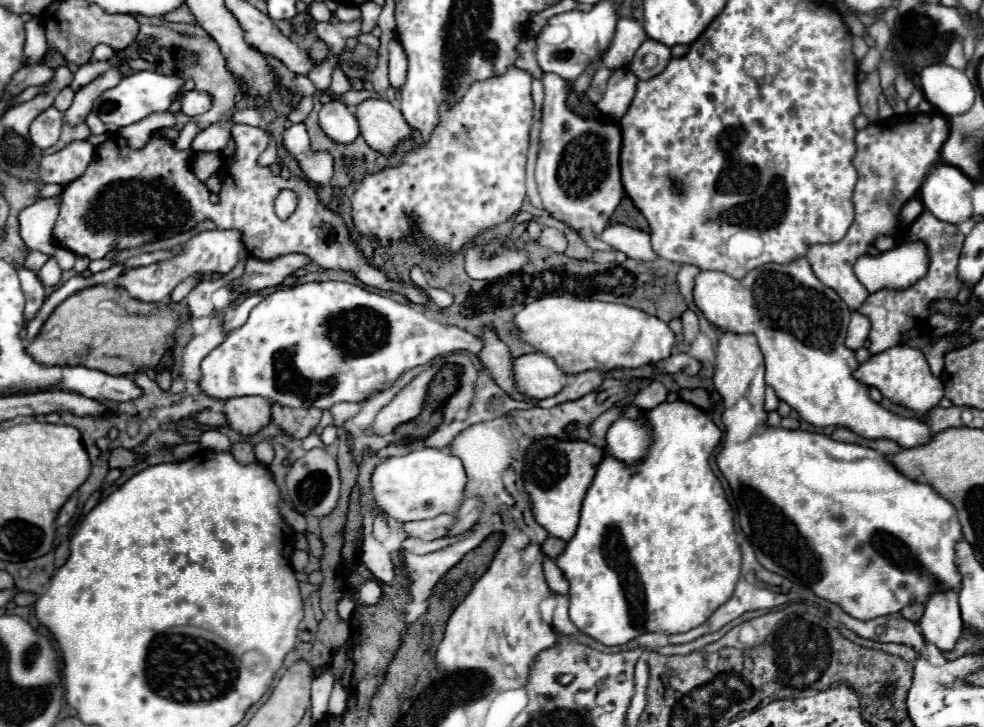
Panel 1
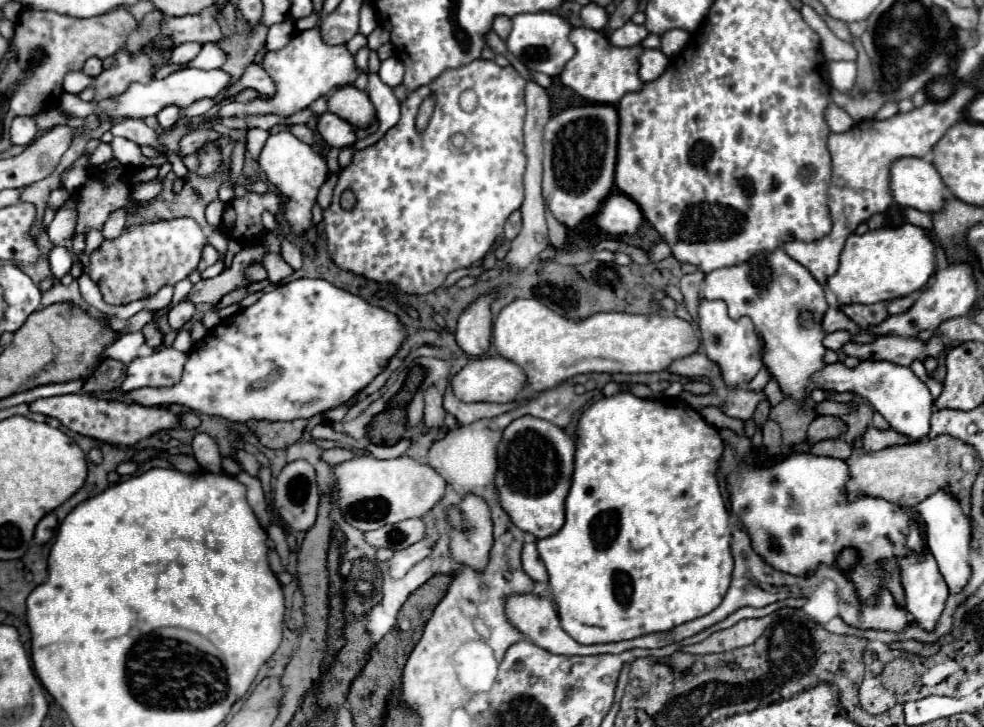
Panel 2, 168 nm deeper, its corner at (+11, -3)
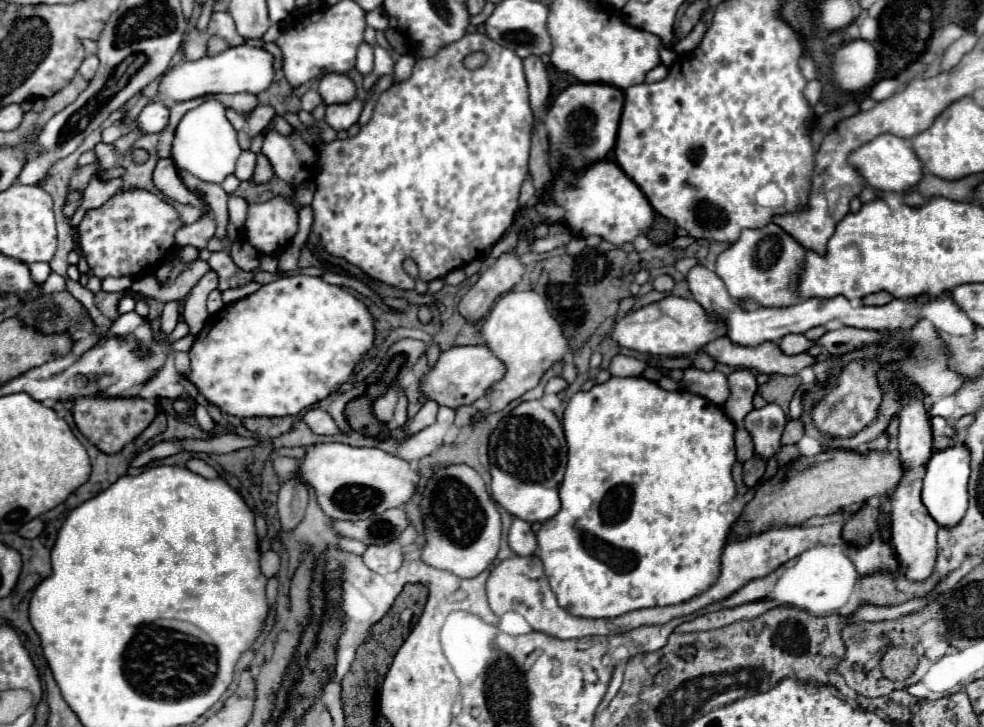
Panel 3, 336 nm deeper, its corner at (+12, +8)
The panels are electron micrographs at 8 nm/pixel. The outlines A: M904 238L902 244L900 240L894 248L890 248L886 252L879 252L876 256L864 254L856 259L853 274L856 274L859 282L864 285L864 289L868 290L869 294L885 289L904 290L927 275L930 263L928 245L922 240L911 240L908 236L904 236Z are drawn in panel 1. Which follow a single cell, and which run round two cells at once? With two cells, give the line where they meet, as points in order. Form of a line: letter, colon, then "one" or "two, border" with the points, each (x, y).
A: one

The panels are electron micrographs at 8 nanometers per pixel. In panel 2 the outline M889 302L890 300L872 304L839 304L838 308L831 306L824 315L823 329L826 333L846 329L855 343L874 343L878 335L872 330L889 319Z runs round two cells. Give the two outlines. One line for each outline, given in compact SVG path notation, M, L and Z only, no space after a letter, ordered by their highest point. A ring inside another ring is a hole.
M890 300L872 304L839 304L838 309L843 311L857 325L858 331L852 336L855 343L869 344L875 342L878 335L872 330L881 325L886 319L889 319L889 302Z
M832 306L829 307L829 310L824 315L823 329L825 329L826 333L846 329L852 336L858 331L857 325L855 325L852 319L849 319L843 311Z

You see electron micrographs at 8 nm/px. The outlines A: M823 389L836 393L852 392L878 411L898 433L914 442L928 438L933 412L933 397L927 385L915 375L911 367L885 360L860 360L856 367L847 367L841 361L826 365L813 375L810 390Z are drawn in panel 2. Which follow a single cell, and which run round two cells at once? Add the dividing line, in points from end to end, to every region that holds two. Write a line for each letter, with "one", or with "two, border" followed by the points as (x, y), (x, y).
A: one

